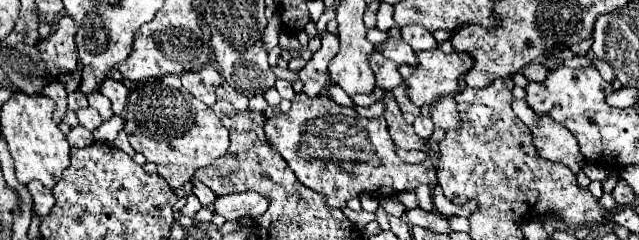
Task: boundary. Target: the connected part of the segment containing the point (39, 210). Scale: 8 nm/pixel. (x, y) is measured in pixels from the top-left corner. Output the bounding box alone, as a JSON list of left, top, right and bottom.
[28,180,54,218]

